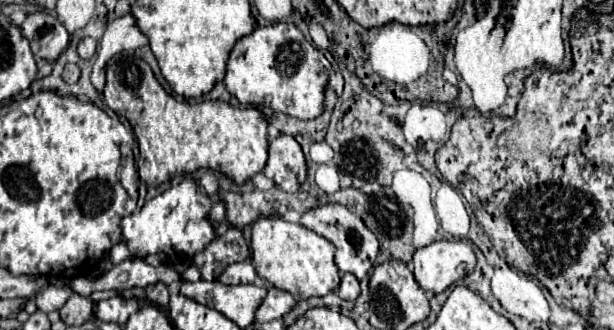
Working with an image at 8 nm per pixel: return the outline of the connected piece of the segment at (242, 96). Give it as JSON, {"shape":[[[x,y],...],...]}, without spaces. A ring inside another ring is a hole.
{"shape":[[[294,24],[256,26],[252,34],[240,38],[230,54],[224,84],[240,104],[270,106],[276,112],[300,120],[318,118],[324,112],[324,88],[332,66],[326,56],[314,48]]]}

